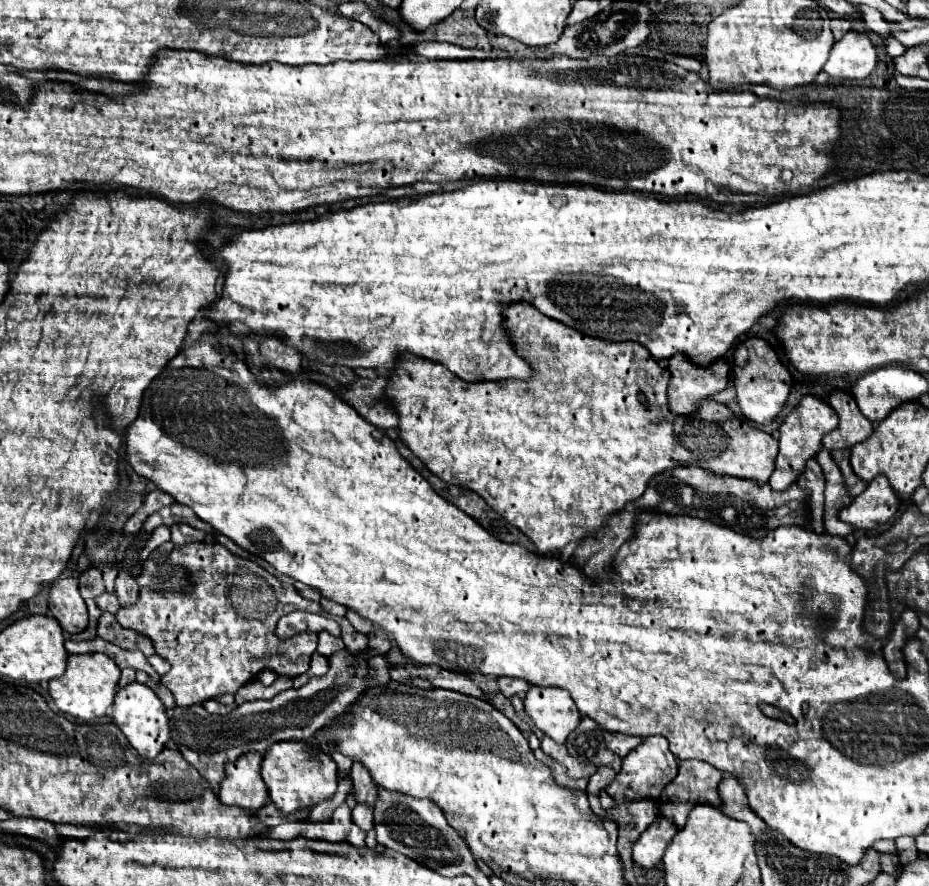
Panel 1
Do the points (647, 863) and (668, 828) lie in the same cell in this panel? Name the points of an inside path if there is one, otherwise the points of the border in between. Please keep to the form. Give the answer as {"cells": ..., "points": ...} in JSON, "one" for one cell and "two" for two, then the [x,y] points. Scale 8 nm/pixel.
{"cells":"one","points":[[648,840]]}

